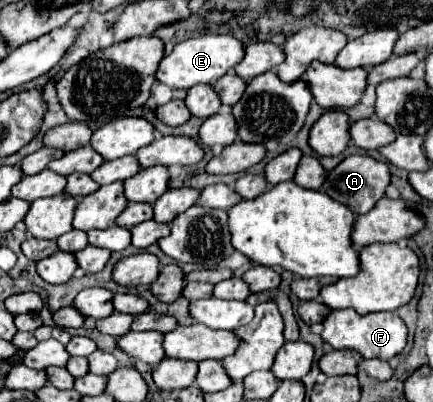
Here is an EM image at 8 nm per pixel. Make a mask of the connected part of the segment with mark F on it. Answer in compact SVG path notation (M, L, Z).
M352 308L348 310L332 310L326 320L322 322L324 330L322 330L322 340L328 342L332 348L340 350L340 348L350 348L356 350L362 358L382 358L382 360L390 360L392 356L400 354L402 348L406 346L406 336L408 330L404 326L404 322L400 320L398 314L394 312L378 312L378 314L366 314L360 316L356 314Z

